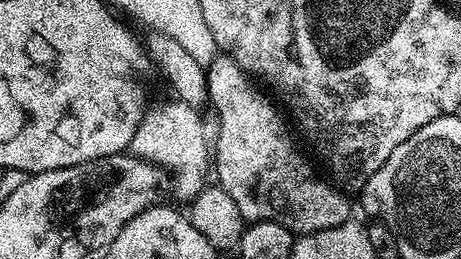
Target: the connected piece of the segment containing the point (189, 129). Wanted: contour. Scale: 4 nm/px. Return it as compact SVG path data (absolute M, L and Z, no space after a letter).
M175 98L169 100L169 104L149 107L145 111L132 139L130 152L140 160L149 160L150 163L174 173L174 188L176 184L177 194L184 202L188 202L209 183L210 138L204 134L204 124L199 116L201 113L197 109Z

